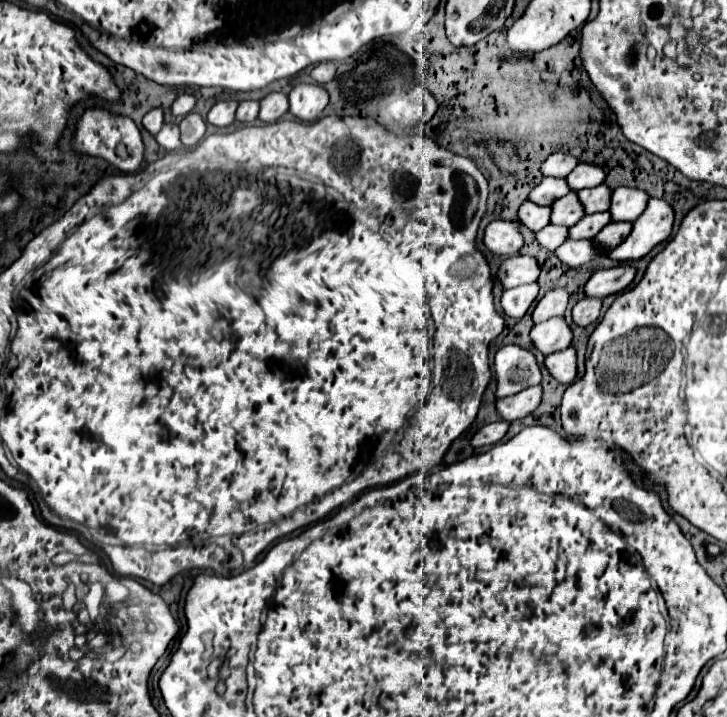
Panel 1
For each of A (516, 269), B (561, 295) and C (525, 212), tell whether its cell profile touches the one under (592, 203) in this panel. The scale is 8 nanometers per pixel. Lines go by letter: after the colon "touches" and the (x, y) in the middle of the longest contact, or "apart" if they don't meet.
A: apart
B: apart
C: apart

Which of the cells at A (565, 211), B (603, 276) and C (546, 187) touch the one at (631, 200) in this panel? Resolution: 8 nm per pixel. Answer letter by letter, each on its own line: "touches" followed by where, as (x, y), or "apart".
A: apart
B: apart
C: apart

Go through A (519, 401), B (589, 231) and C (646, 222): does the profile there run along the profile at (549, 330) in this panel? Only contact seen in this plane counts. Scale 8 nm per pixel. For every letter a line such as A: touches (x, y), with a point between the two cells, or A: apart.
A: apart
B: apart
C: apart

